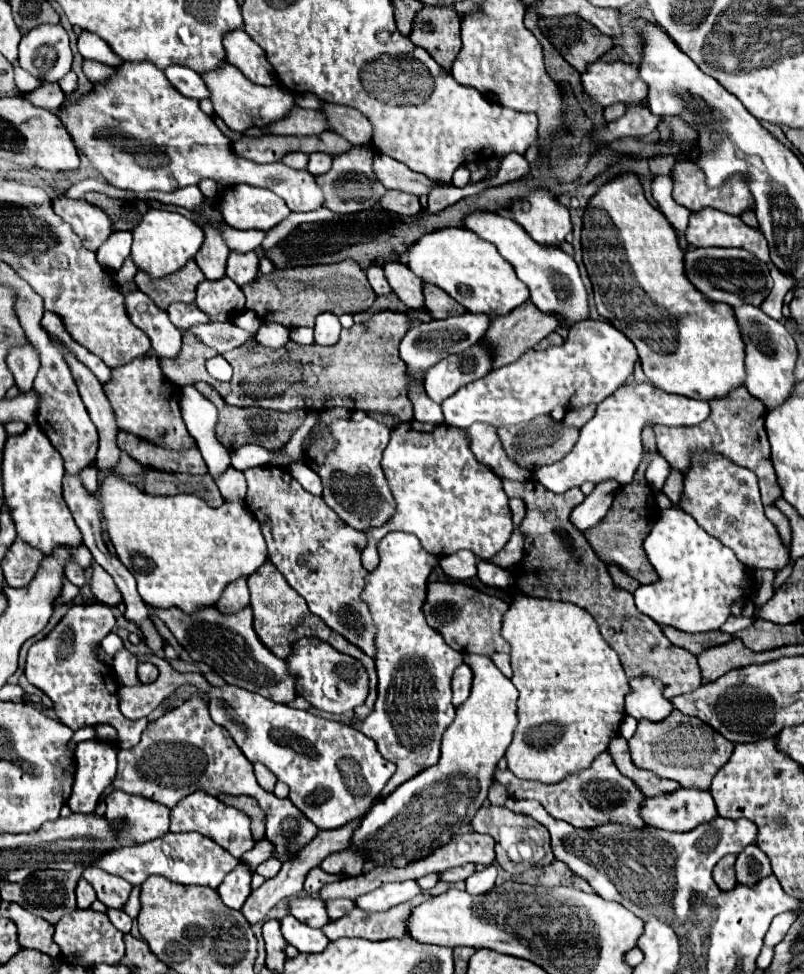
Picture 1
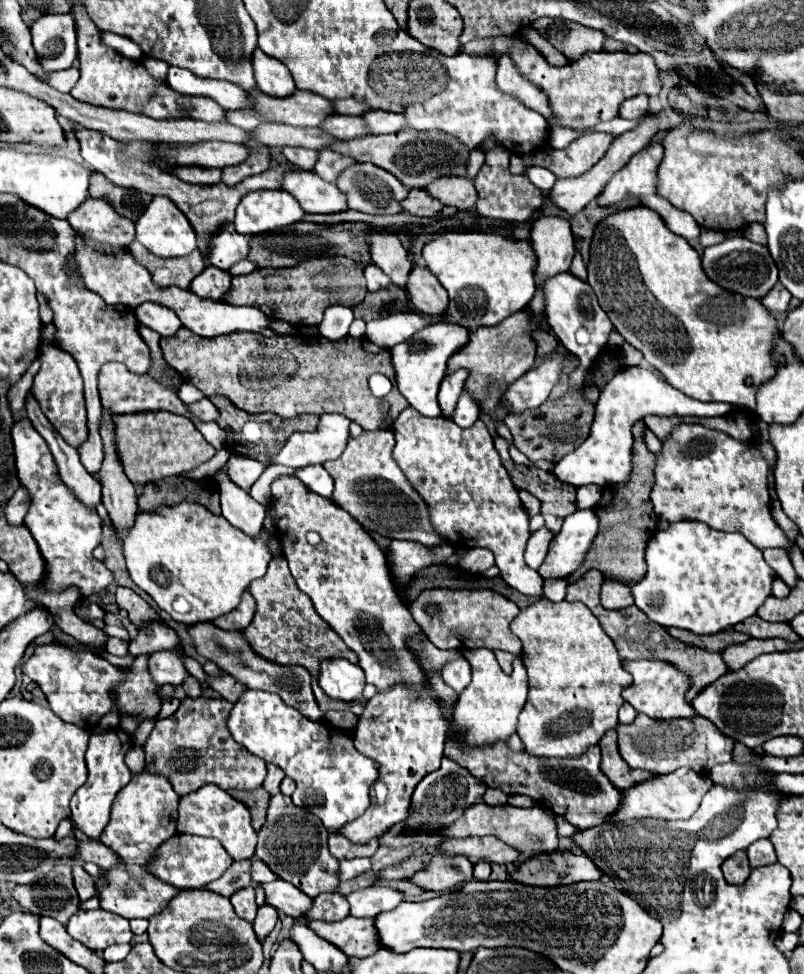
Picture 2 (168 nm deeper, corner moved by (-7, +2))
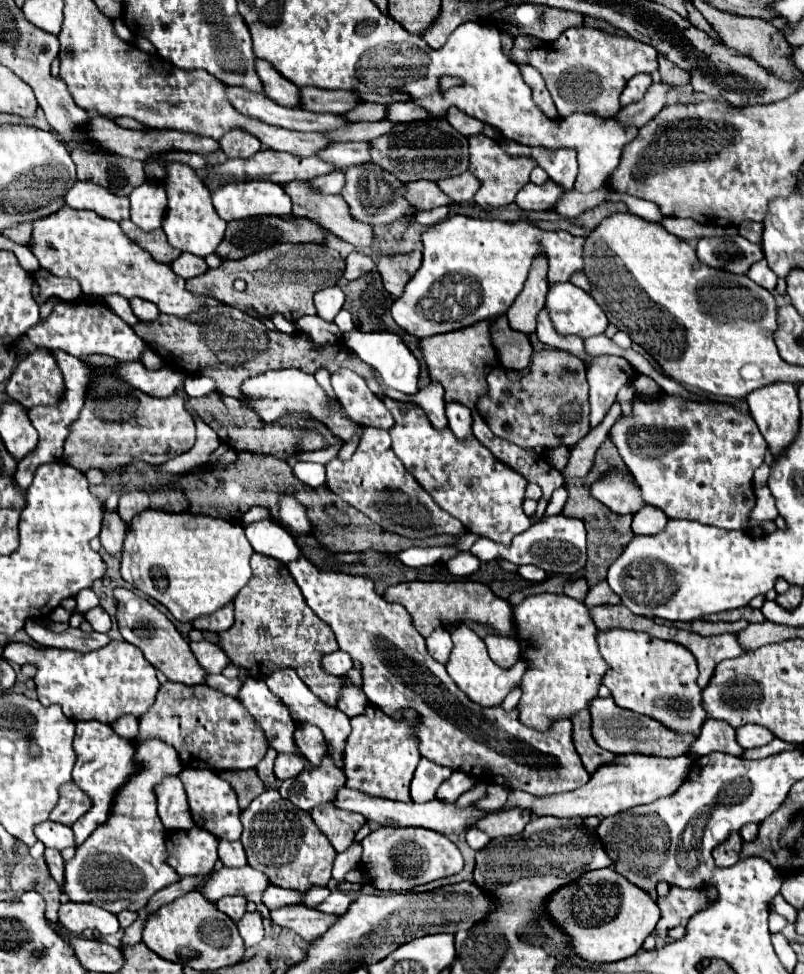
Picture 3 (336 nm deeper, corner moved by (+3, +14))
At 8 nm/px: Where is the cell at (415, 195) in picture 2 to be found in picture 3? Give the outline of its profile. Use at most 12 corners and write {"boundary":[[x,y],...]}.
{"boundary":[[414,181],[408,201],[418,211],[452,203],[432,181]]}

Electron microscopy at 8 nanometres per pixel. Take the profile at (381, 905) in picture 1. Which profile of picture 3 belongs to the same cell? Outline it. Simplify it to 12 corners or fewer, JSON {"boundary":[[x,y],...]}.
{"boundary":[[334,891],[316,905],[322,913],[342,915],[354,895]]}

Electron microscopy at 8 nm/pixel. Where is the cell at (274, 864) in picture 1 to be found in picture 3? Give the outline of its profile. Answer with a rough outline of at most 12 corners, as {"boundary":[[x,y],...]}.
{"boundary":[[220,841],[218,859],[224,867],[246,865],[240,841]]}

